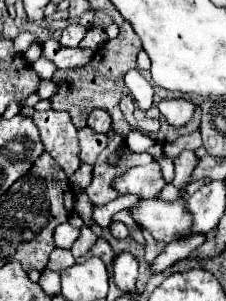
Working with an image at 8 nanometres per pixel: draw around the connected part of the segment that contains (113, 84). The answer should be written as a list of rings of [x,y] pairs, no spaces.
[[[124,22],[120,26],[120,34],[118,38],[114,40],[108,40],[106,44],[102,44],[94,58],[78,68],[78,70],[56,70],[54,76],[52,76],[52,82],[58,86],[56,94],[50,98],[50,104],[54,110],[64,110],[72,116],[72,122],[76,128],[82,128],[84,126],[84,120],[88,118],[88,114],[94,110],[94,108],[106,108],[114,120],[114,132],[120,134],[122,138],[128,136],[128,132],[132,130],[128,126],[128,122],[124,120],[122,116],[122,110],[120,110],[120,100],[126,96],[126,86],[124,86],[124,74],[136,66],[136,56],[140,52],[140,40],[138,36],[134,34],[132,26],[128,22]]]

